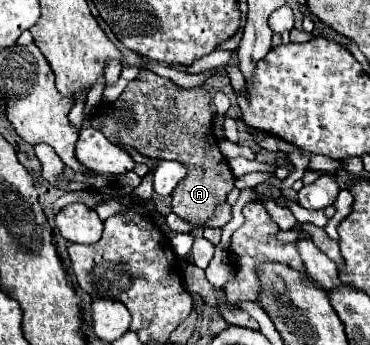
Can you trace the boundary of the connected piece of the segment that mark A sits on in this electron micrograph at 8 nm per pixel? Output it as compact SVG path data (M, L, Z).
M141 69L117 101L125 101L135 117L139 117L133 137L143 137L143 155L149 159L173 159L187 165L189 175L173 191L173 213L191 225L203 225L215 217L215 209L225 203L227 193L235 187L235 177L211 131L211 95L203 87L183 89L149 69Z

